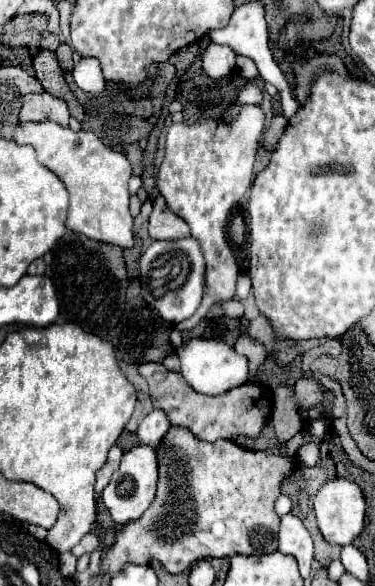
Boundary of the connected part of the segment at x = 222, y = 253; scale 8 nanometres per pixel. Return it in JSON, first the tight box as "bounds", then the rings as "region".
{"bounds":[158,106,264,332],"region":[[[244,106],[232,126],[224,124],[222,120],[206,120],[202,124],[192,124],[192,126],[184,124],[184,122],[172,124],[168,130],[166,156],[158,168],[158,192],[164,196],[168,208],[186,220],[192,236],[202,244],[202,250],[206,256],[206,292],[204,292],[202,304],[194,316],[190,316],[188,320],[182,320],[180,324],[174,326],[180,332],[192,330],[214,304],[234,298],[238,264],[236,264],[234,248],[230,246],[226,228],[228,228],[232,212],[236,210],[236,206],[240,204],[240,200],[246,196],[246,192],[252,186],[252,164],[254,164],[262,134],[264,134],[264,112],[260,106]]]}

